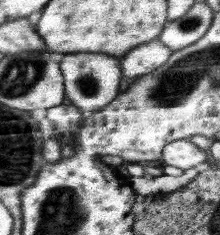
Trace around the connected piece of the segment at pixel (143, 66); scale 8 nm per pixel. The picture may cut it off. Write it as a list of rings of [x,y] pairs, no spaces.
[[[158,39],[134,48],[122,57],[122,68],[127,81],[134,81],[161,67],[172,55],[172,50],[165,47]]]

